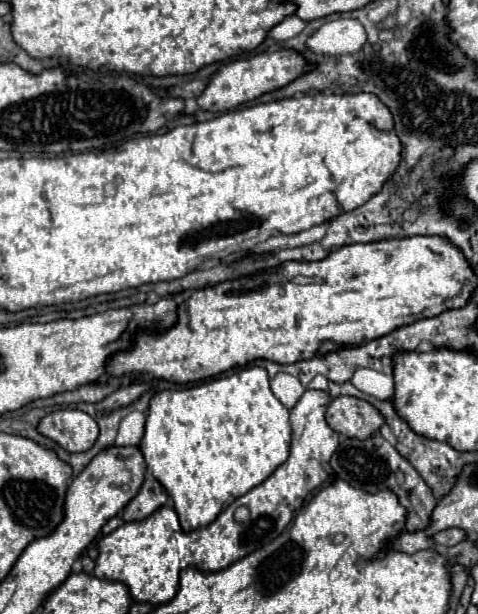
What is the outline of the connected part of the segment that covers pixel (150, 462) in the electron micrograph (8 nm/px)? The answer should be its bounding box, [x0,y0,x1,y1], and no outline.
[139,367,291,531]

